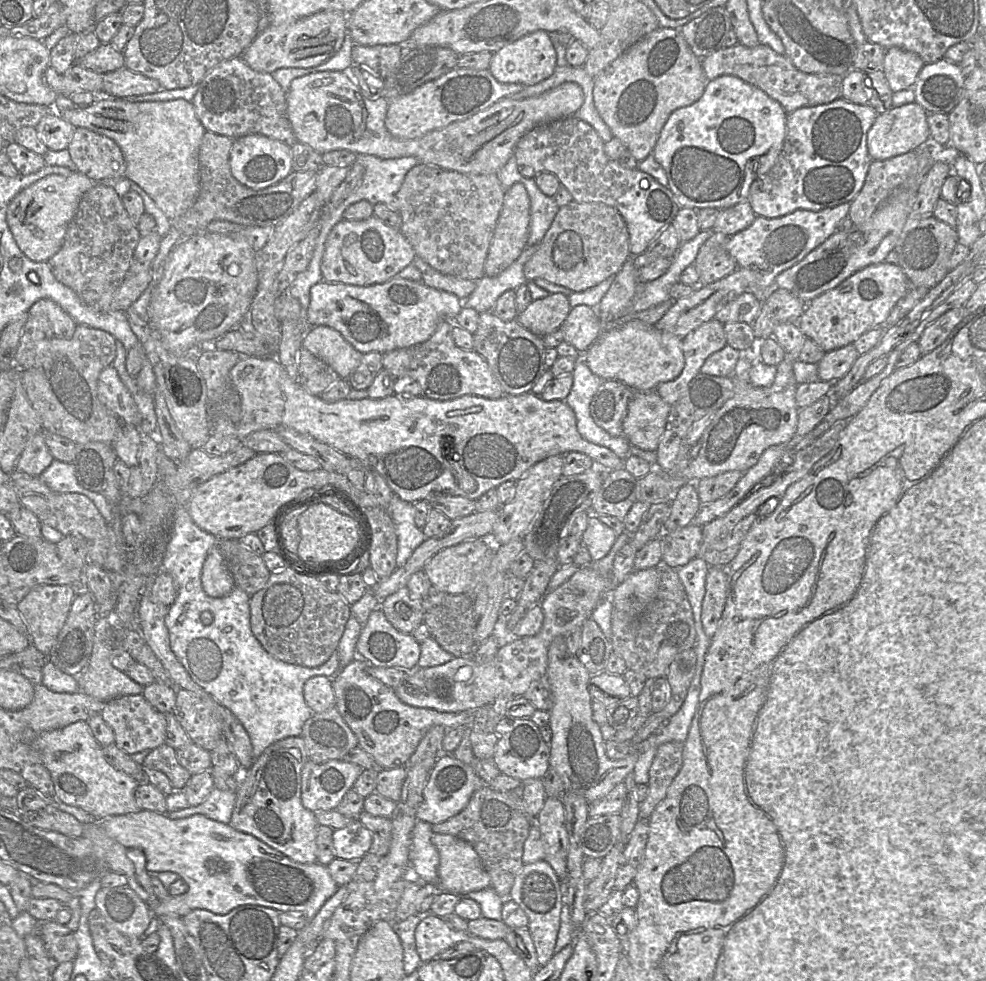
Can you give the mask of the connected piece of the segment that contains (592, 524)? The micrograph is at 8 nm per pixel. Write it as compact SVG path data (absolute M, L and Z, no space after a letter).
M591 514L581 543L587 548L593 562L604 558L616 540L614 531L603 524L596 514Z

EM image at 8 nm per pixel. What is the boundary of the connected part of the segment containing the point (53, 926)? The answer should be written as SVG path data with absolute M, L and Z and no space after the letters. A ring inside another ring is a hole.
M56 921L41 922L39 923L39 934L46 951L55 964L75 959L78 951L75 932L66 925L61 925Z

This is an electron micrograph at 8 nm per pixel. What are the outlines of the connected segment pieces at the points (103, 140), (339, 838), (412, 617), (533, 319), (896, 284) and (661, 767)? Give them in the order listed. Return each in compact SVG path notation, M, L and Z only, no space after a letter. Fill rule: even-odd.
M77 127L67 150L77 171L93 181L126 175L124 154L118 144L105 135Z
M357 818L344 828L333 831L334 854L337 858L359 861L370 852L371 845L371 832Z
M406 586L380 601L378 608L394 628L405 634L412 634L424 623L422 602L415 598Z
M562 293L533 300L516 317L518 323L534 334L543 337L561 328L572 307L569 299Z
M872 264L808 302L797 324L824 352L840 349L853 344L864 333L883 326L909 288L909 281L898 264Z
M671 741L661 744L649 769L648 794L639 804L639 818L648 820L656 806L665 797L678 774L683 760L684 743Z

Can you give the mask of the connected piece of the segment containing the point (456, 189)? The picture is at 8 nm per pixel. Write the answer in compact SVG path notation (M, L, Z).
M418 162L406 174L397 194L400 232L413 247L416 256L437 271L466 280L478 281L484 276L488 249L504 203L506 189L498 173L467 174Z

